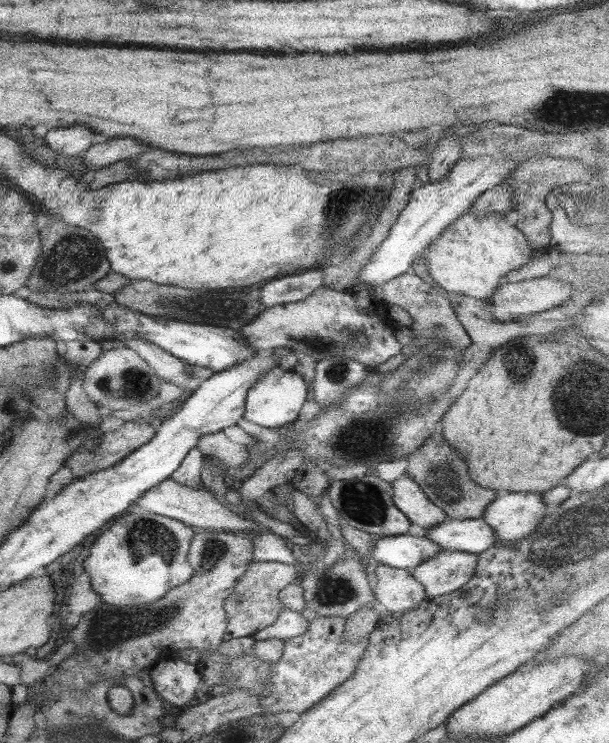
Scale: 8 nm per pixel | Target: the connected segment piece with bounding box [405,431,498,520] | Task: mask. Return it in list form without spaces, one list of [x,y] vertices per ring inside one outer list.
[[[440,431],[431,433],[421,447],[407,455],[406,459],[407,476],[417,482],[423,494],[435,506],[441,508],[449,519],[481,519],[485,506],[498,495],[493,489],[477,486],[467,478],[469,474],[465,462],[459,458],[457,451],[447,444]]]

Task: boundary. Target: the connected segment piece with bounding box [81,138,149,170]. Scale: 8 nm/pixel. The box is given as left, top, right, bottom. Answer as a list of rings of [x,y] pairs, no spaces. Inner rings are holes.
[[[111,138],[107,142],[93,142],[89,150],[83,152],[81,162],[93,170],[103,168],[104,166],[133,158],[141,152],[145,152],[149,146],[135,142],[133,138]]]

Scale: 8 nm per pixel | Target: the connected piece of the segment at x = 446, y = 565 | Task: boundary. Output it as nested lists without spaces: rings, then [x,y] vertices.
[[[441,550],[434,558],[423,560],[410,570],[421,583],[427,597],[443,596],[460,589],[473,574],[477,555]]]

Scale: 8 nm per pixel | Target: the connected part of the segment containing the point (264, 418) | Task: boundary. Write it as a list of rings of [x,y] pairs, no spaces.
[[[273,366],[265,374],[261,374],[247,390],[242,417],[263,428],[279,428],[297,420],[306,396],[307,387],[302,376],[299,376],[293,369]]]

